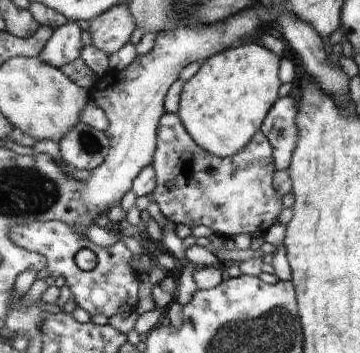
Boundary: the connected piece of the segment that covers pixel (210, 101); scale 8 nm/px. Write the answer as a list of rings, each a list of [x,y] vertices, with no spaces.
[[[246,42],[238,44],[235,48],[225,49],[219,55],[214,55],[205,62],[203,69],[195,77],[192,77],[185,85],[179,115],[183,118],[189,133],[193,139],[209,151],[219,157],[233,157],[241,149],[245,149],[254,139],[263,125],[263,120],[270,113],[270,109],[277,103],[279,93],[279,57],[267,46],[258,42]]]

